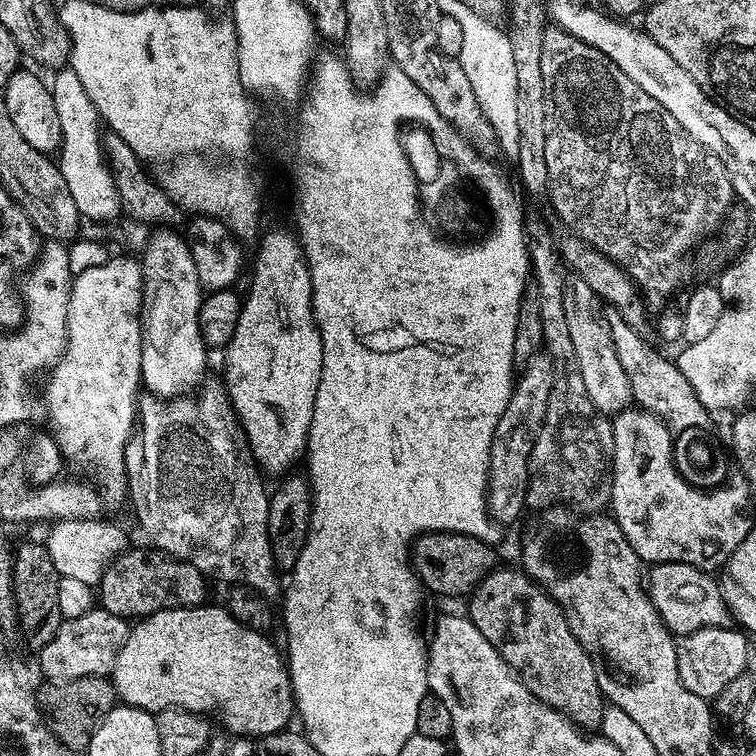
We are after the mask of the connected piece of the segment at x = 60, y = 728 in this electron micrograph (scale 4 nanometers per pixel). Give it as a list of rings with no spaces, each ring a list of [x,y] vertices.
[[[87,676],[86,678],[74,678],[59,682],[44,682],[41,685],[40,689],[35,689],[34,695],[40,706],[40,711],[44,714],[44,719],[48,721],[48,729],[60,739],[60,743],[71,748],[73,753],[83,753],[90,746],[90,742],[94,738],[98,726],[106,718],[106,714],[110,714],[110,710],[117,707],[116,687],[106,676]]]

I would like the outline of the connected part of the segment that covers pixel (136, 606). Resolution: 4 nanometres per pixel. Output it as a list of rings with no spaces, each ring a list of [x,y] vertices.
[[[143,547],[124,551],[105,570],[98,585],[99,607],[115,616],[143,618],[167,608],[199,608],[205,603],[206,578],[195,566],[151,547]]]

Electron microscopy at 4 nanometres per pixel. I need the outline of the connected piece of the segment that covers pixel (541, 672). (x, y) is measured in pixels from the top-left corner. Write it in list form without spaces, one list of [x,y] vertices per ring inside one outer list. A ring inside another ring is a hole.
[[[503,566],[488,573],[471,593],[472,601],[468,604],[466,615],[478,630],[498,650],[500,657],[512,667],[512,671],[520,677],[520,681],[548,708],[560,712],[571,724],[581,730],[599,729],[606,701],[598,686],[598,678],[594,674],[594,662],[582,650],[578,638],[570,630],[560,605],[544,591],[535,581],[529,580],[523,571],[511,572]]]

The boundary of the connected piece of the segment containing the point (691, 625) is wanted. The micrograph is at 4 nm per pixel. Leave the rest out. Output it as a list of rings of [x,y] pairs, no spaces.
[[[654,564],[647,569],[646,591],[669,632],[687,634],[699,628],[722,628],[729,623],[730,613],[721,585],[708,576],[711,575],[705,569],[689,564]]]

